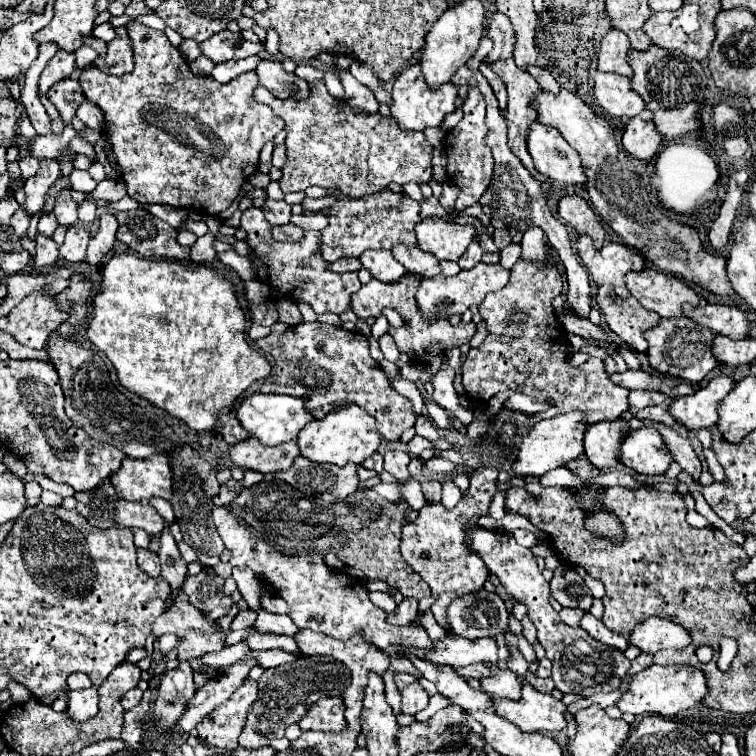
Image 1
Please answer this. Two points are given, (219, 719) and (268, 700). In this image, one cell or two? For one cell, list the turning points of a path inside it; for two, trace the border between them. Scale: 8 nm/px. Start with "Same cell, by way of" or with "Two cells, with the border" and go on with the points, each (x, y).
Two cells, with the border (240, 746), (238, 742), (239, 735), (243, 732), (251, 705), (255, 704), (258, 697), (258, 683), (256, 681)

